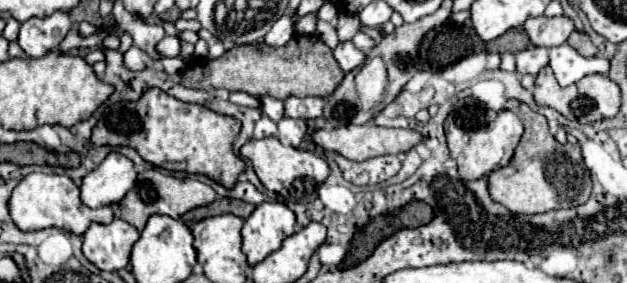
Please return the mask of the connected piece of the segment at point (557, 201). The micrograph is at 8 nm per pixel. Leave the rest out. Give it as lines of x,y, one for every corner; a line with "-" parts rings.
516,99
506,101
506,109
518,115
518,119
524,125
524,135
516,147
512,161
506,167
488,175
490,197
518,215
546,213
550,209
576,207
586,203
592,191
592,181
584,165
580,145
568,145
568,143
560,145
548,133
546,119

